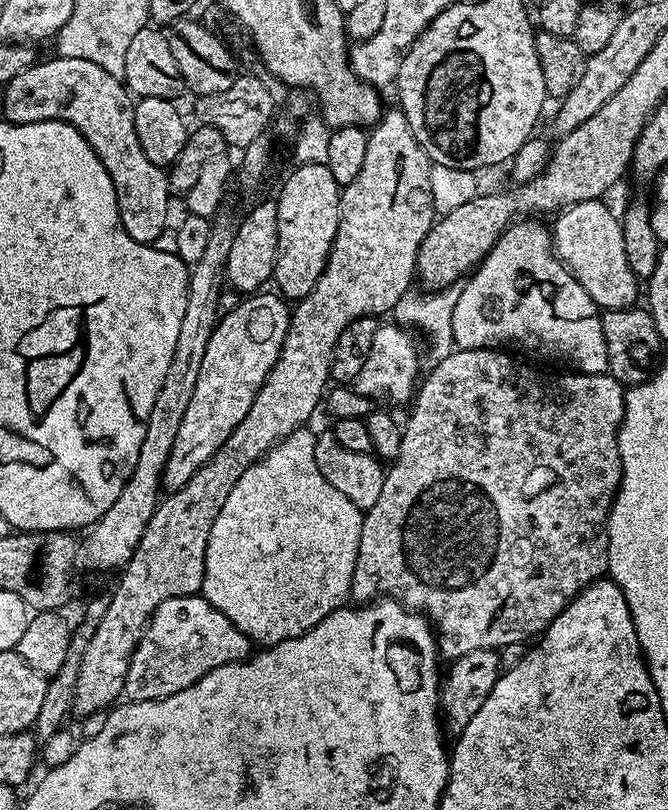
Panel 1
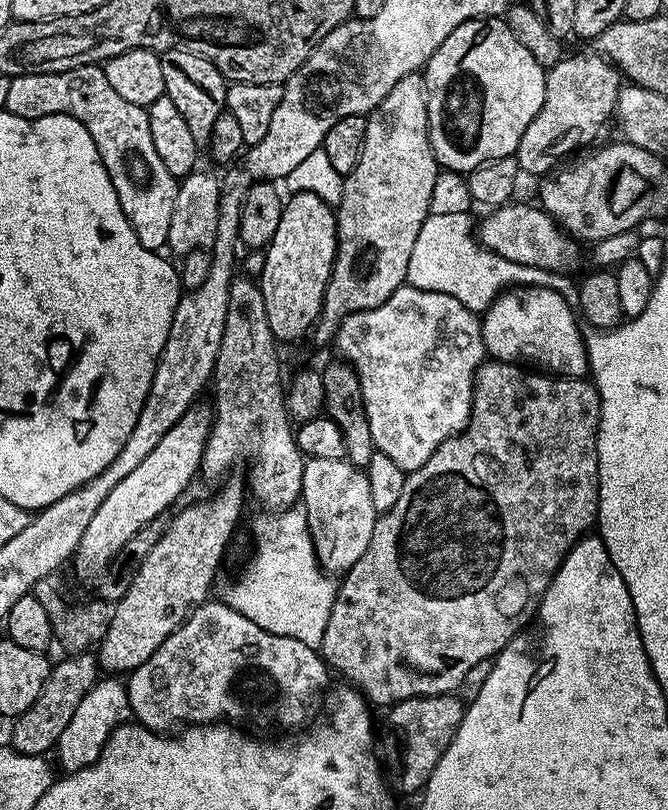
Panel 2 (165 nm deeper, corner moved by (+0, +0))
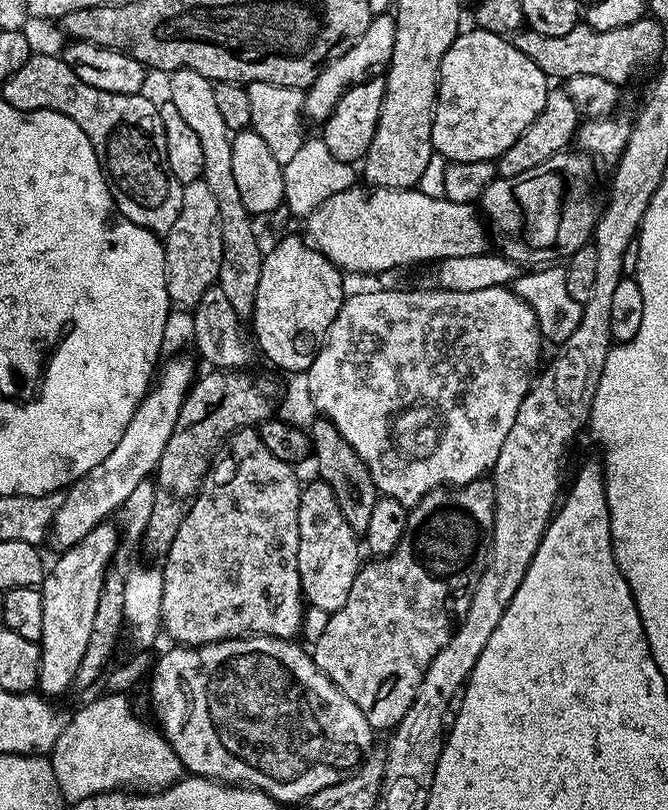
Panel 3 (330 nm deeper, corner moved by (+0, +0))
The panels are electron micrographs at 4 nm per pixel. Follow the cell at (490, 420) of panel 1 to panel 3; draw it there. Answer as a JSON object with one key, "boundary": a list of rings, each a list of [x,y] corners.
{"boundary":[[[481,478],[469,484],[430,490],[417,504],[408,508],[406,530],[402,534],[398,546],[394,546],[394,550],[388,556],[369,559],[369,564],[367,561],[354,578],[354,586],[350,586],[346,606],[342,606],[325,619],[328,621],[325,622],[324,629],[321,630],[320,637],[316,640],[316,645],[311,645],[310,648],[312,660],[318,666],[318,670],[322,670],[322,674],[326,674],[326,678],[330,678],[330,682],[334,682],[334,686],[338,686],[338,690],[342,690],[342,694],[346,694],[346,698],[350,698],[350,702],[354,702],[354,706],[358,706],[358,710],[362,710],[362,714],[366,714],[366,722],[370,722],[373,730],[380,730],[380,728],[391,730],[396,727],[398,722],[402,722],[406,710],[410,710],[410,702],[414,702],[414,694],[418,694],[418,686],[422,682],[430,662],[436,657],[438,650],[442,650],[446,646],[446,642],[452,636],[454,631],[452,616],[462,618],[467,614],[472,592],[476,588],[476,583],[480,581],[480,571],[484,568],[486,549],[492,538],[495,509],[494,490],[491,479],[488,478]]]}

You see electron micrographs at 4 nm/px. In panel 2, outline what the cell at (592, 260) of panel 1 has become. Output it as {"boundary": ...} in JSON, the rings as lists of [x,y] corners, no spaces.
{"boundary":[[[509,202],[501,208],[491,209],[484,221],[478,224],[478,240],[481,245],[494,254],[510,259],[512,262],[525,263],[526,266],[545,268],[559,272],[568,270],[576,260],[577,241],[573,240],[543,208],[532,204]]]}

